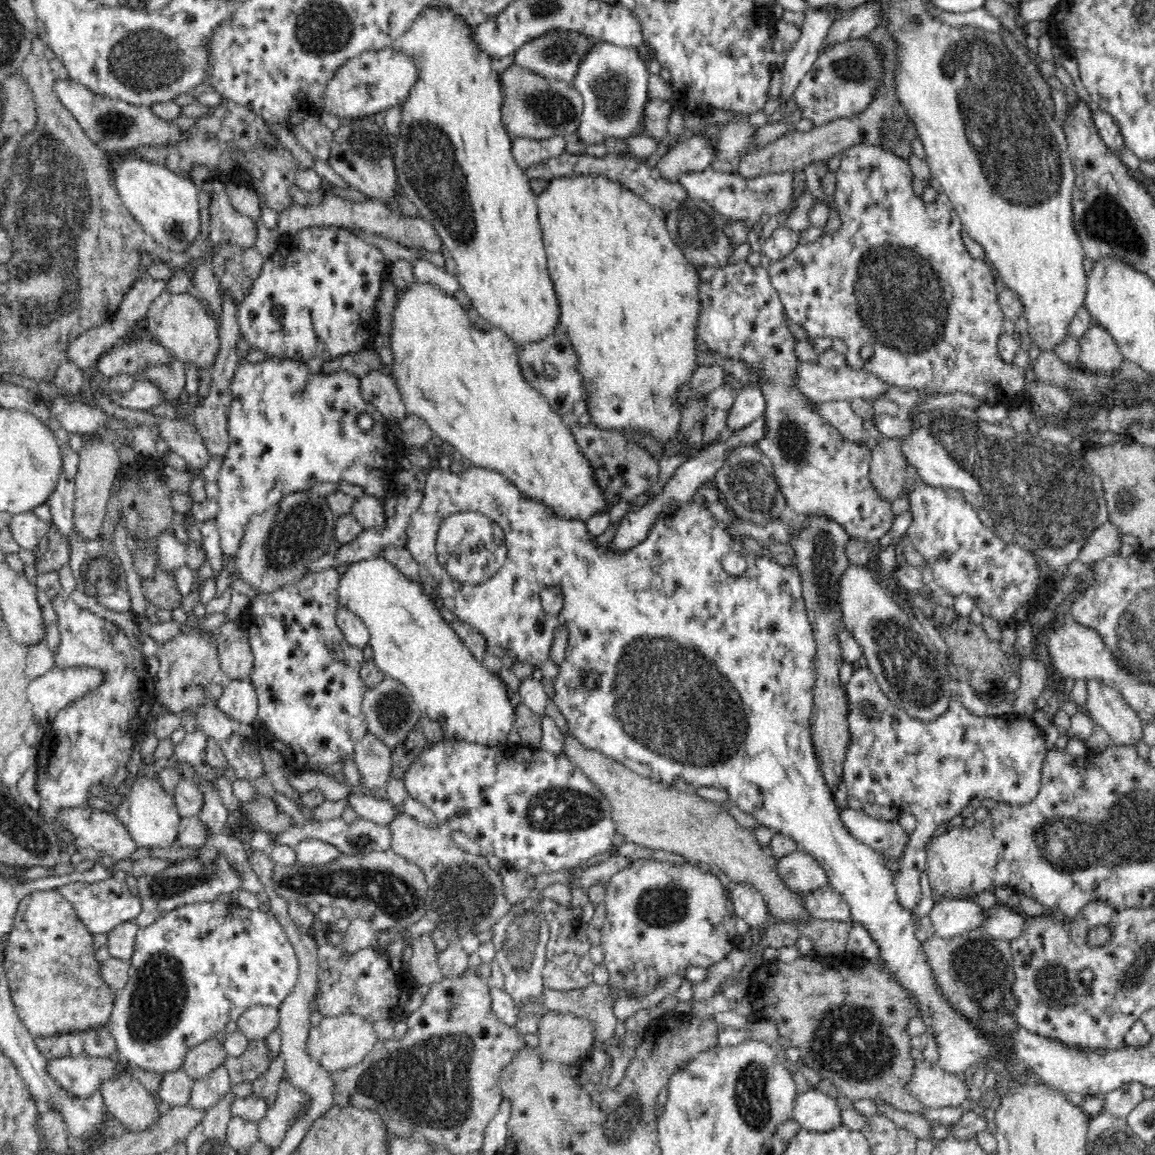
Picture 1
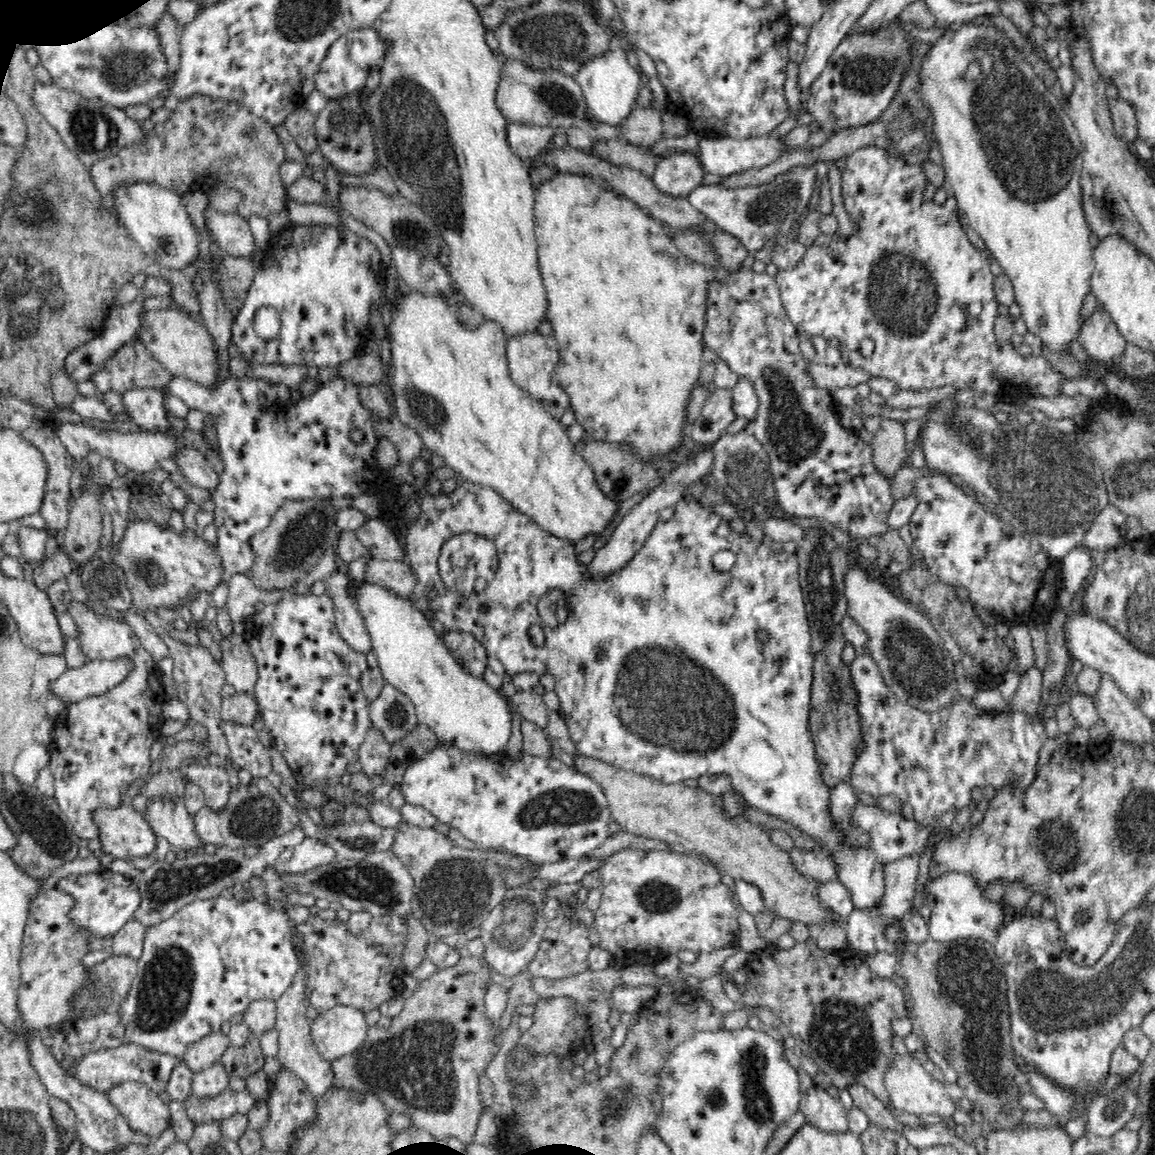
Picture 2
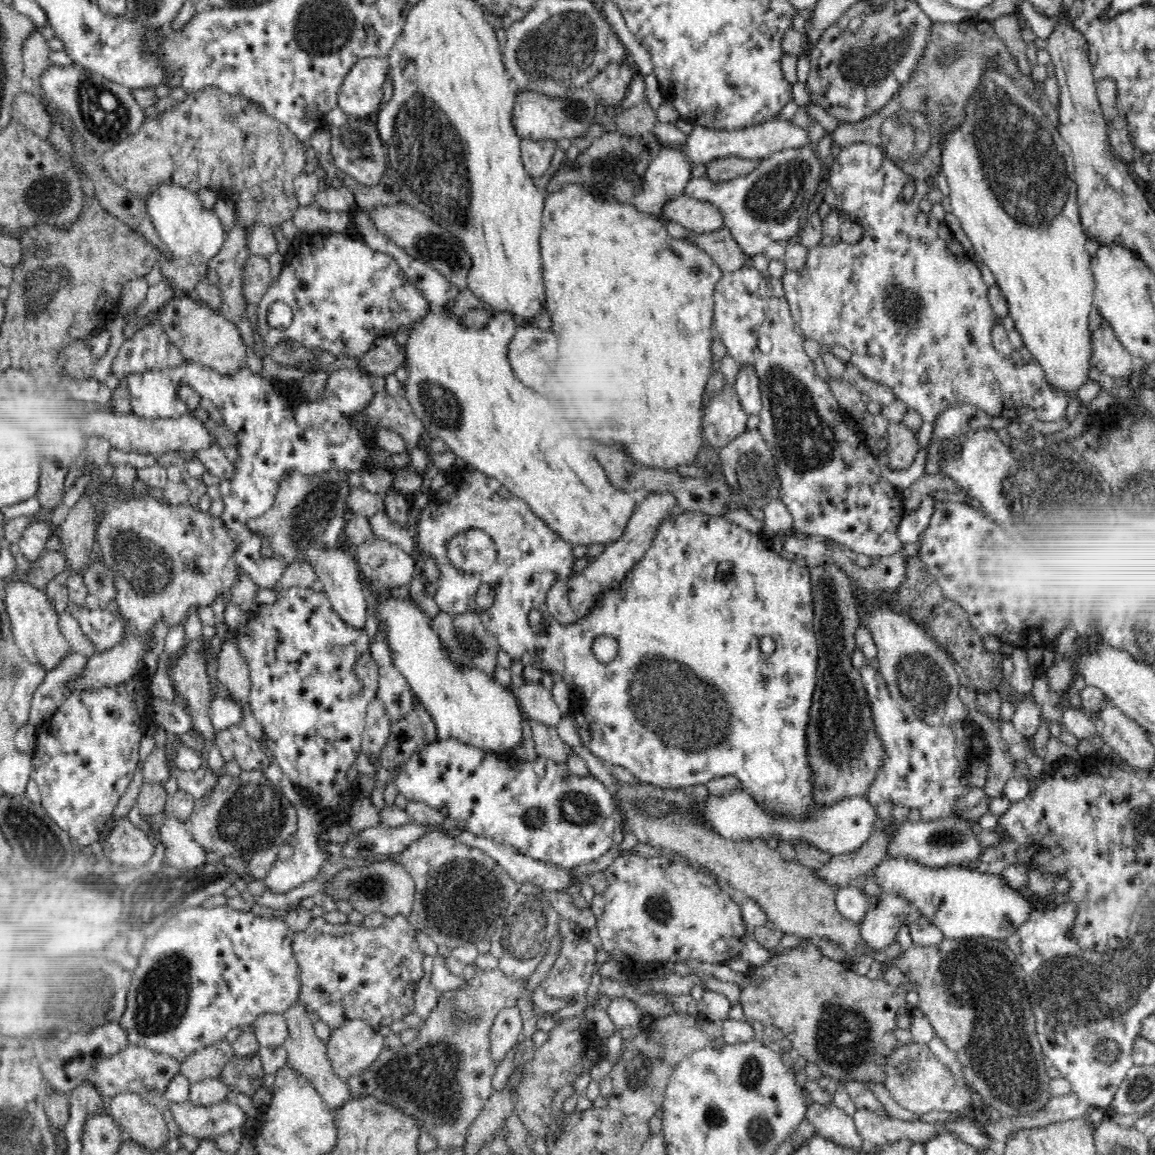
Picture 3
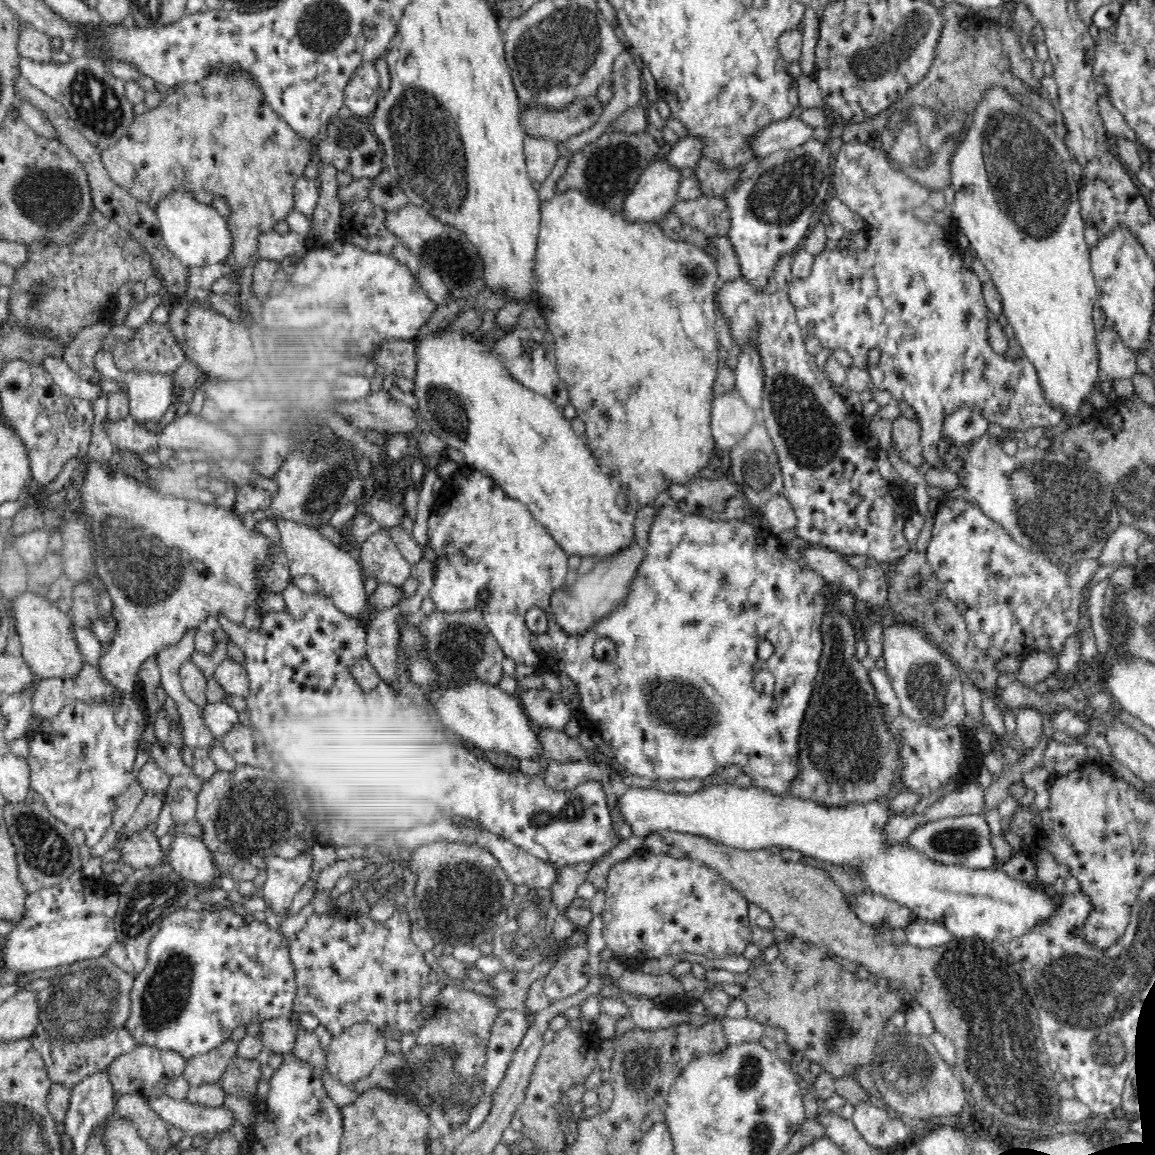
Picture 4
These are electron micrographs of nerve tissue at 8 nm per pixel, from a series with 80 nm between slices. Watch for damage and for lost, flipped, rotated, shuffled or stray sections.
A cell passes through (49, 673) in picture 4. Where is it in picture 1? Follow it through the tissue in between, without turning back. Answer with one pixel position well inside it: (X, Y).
(17, 594)

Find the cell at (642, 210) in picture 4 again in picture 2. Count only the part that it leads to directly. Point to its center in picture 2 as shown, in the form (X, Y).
(679, 173)

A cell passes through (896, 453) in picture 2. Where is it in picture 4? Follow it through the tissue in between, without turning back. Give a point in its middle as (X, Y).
(905, 437)

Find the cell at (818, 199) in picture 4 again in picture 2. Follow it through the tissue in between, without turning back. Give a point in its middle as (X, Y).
(756, 215)

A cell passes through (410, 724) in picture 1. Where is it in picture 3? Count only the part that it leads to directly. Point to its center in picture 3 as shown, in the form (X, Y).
(394, 691)

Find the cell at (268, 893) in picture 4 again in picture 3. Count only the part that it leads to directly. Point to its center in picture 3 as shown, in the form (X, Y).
(308, 859)

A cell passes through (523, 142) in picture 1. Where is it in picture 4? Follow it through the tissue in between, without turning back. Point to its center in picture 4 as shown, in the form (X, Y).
(541, 154)

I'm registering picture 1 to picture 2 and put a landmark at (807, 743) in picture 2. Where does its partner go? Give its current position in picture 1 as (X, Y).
(811, 753)

